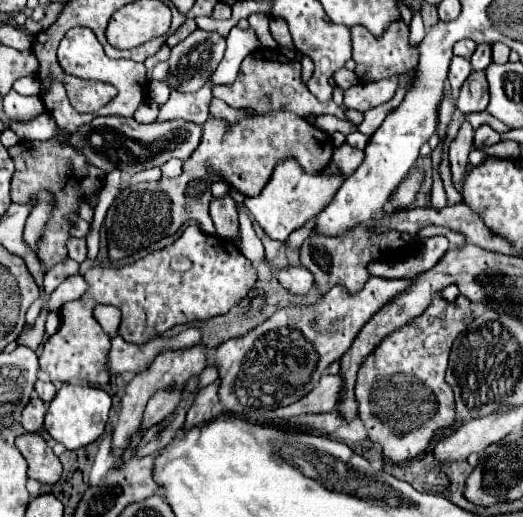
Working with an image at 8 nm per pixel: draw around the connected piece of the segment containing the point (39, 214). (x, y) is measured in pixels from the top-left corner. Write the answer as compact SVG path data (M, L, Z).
M41 193L39 195L39 205L31 211L31 215L27 217L27 223L25 223L25 241L37 249L37 241L39 241L39 235L43 231L43 225L45 221L49 219L49 213L53 209L53 197L49 193Z

